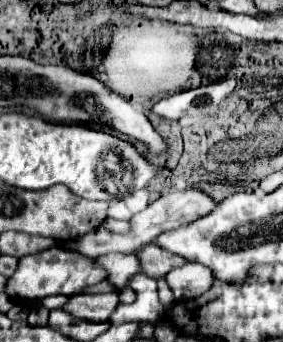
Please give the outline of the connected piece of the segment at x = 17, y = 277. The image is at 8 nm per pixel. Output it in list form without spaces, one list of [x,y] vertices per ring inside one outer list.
[[[49,247],[45,251],[19,259],[17,271],[5,283],[5,293],[11,299],[23,299],[23,301],[41,301],[43,297],[49,295],[79,295],[85,293],[91,285],[103,281],[105,277],[107,271],[93,259],[75,251]]]

